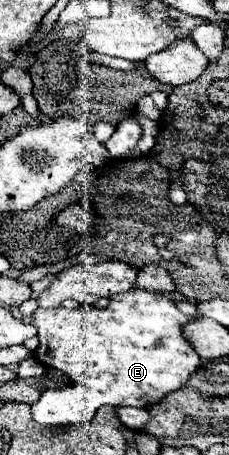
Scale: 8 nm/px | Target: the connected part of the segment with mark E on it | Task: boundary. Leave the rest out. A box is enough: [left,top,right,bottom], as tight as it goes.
[31,288,201,426]

